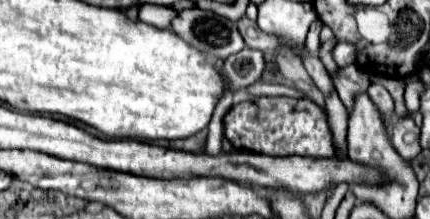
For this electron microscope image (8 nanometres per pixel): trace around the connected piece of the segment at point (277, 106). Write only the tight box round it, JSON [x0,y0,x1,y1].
[225,98,337,158]

